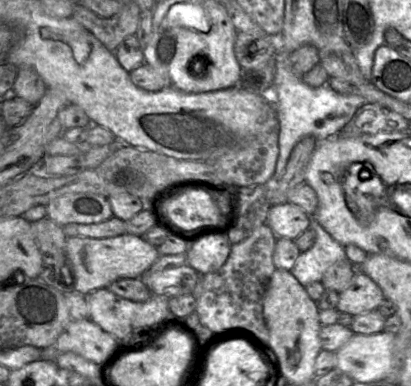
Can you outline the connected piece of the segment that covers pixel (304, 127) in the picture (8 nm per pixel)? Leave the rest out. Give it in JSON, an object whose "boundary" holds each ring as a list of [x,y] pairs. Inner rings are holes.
{"boundary":[[[278,52],[276,54],[276,72],[270,92],[266,95],[272,97],[277,110],[280,124],[279,132],[279,154],[276,162],[275,178],[279,178],[285,172],[291,153],[296,144],[306,136],[312,136],[318,142],[337,135],[340,130],[352,119],[358,109],[363,106],[365,99],[357,92],[350,95],[342,95],[334,91],[328,82],[320,87],[311,87],[303,82],[303,78],[296,76],[290,68],[288,52]]]}

